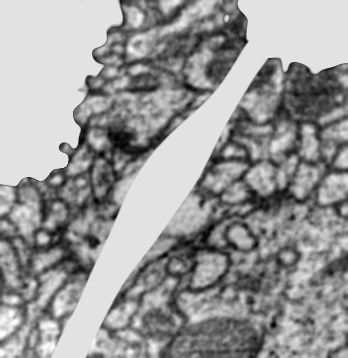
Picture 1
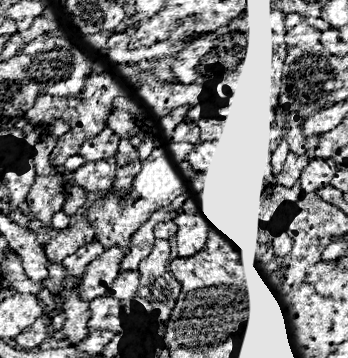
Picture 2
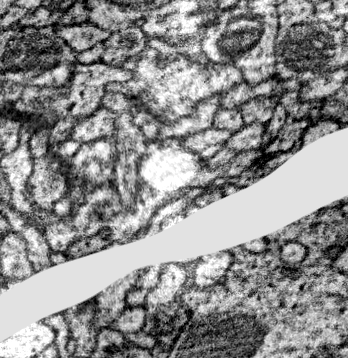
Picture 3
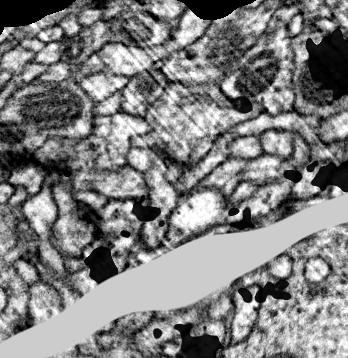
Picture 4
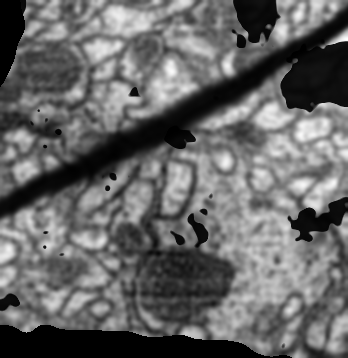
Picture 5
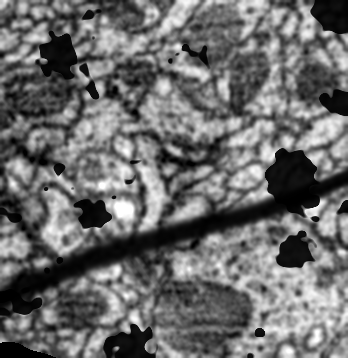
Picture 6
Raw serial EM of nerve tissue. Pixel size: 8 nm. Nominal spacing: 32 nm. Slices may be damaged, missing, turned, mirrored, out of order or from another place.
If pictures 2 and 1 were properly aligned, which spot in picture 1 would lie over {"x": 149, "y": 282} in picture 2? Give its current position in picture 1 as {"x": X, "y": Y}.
{"x": 145, "y": 314}

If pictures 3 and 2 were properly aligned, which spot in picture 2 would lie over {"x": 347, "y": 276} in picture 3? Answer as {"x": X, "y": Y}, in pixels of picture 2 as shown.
{"x": 336, "y": 272}

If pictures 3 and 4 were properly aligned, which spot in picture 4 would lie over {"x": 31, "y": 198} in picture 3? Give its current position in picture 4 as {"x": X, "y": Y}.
{"x": 59, "y": 246}

